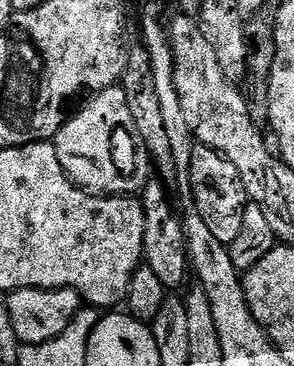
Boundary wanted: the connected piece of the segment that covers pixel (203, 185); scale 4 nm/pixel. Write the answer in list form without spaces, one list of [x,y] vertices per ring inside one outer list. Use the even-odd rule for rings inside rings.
[[[197,145],[194,148],[193,156],[189,159],[189,187],[193,190],[192,206],[221,243],[231,244],[239,235],[247,202],[243,177],[239,169],[231,165],[229,158],[220,155],[215,149],[204,145]]]

